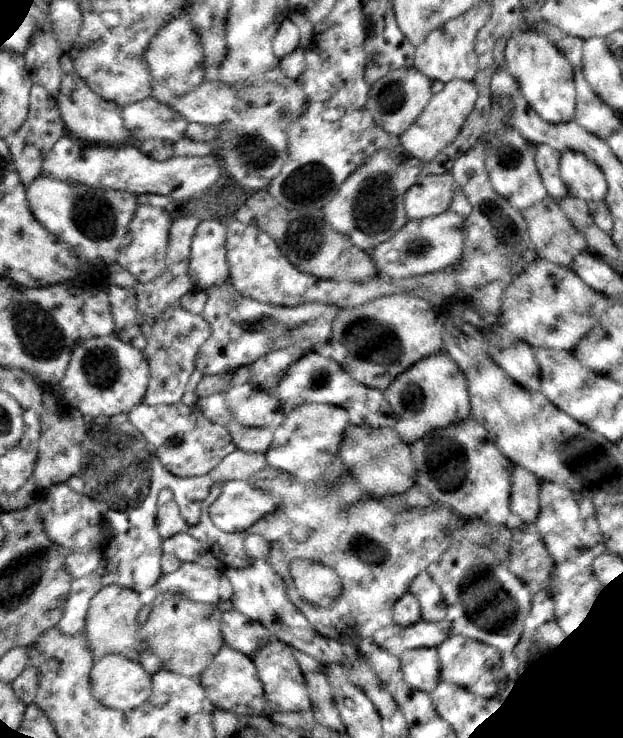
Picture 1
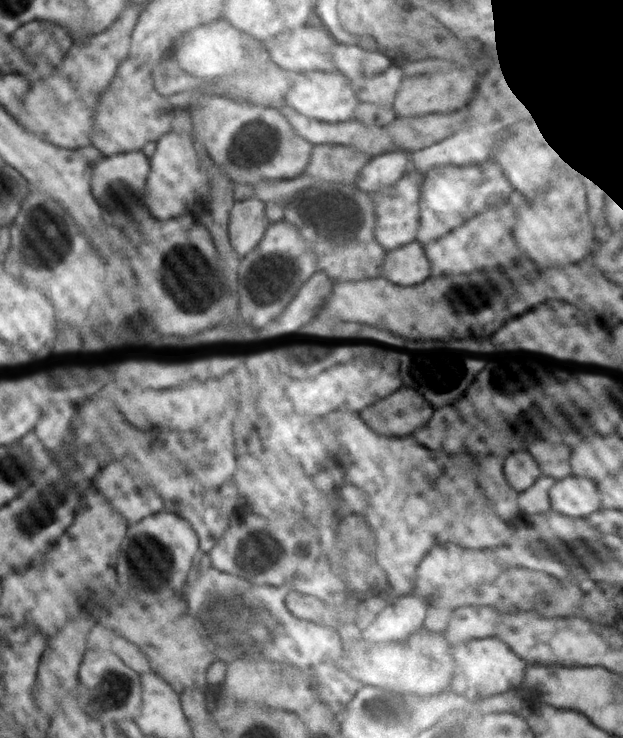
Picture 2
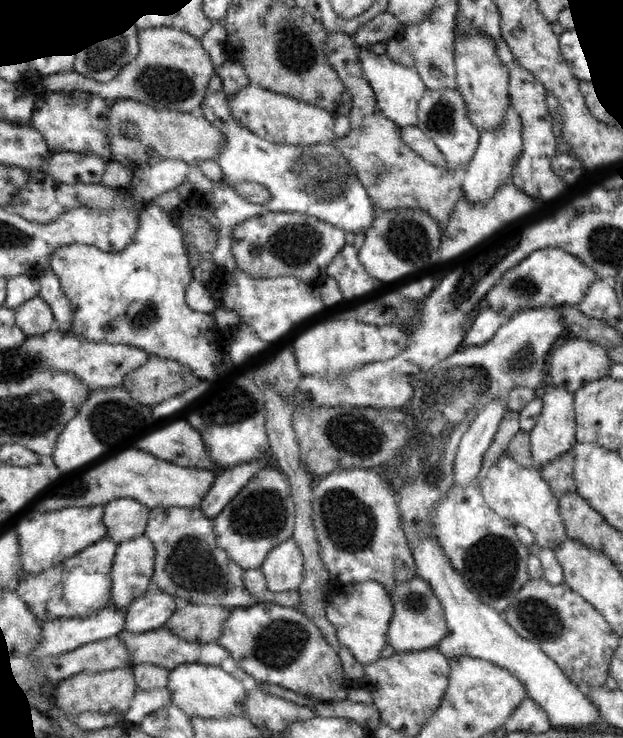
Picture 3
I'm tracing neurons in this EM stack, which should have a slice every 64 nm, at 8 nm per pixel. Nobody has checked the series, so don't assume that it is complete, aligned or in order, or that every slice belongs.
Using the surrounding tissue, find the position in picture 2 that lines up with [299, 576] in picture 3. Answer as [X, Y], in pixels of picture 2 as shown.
[233, 216]

